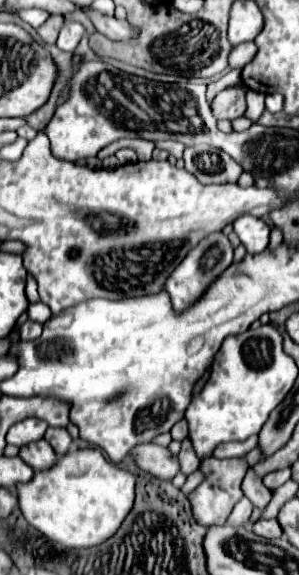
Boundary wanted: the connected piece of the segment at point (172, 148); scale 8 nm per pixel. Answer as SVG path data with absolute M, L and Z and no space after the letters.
M165 140L155 142L155 147L166 150L170 155L174 156L177 160L183 157L185 146L178 141Z

